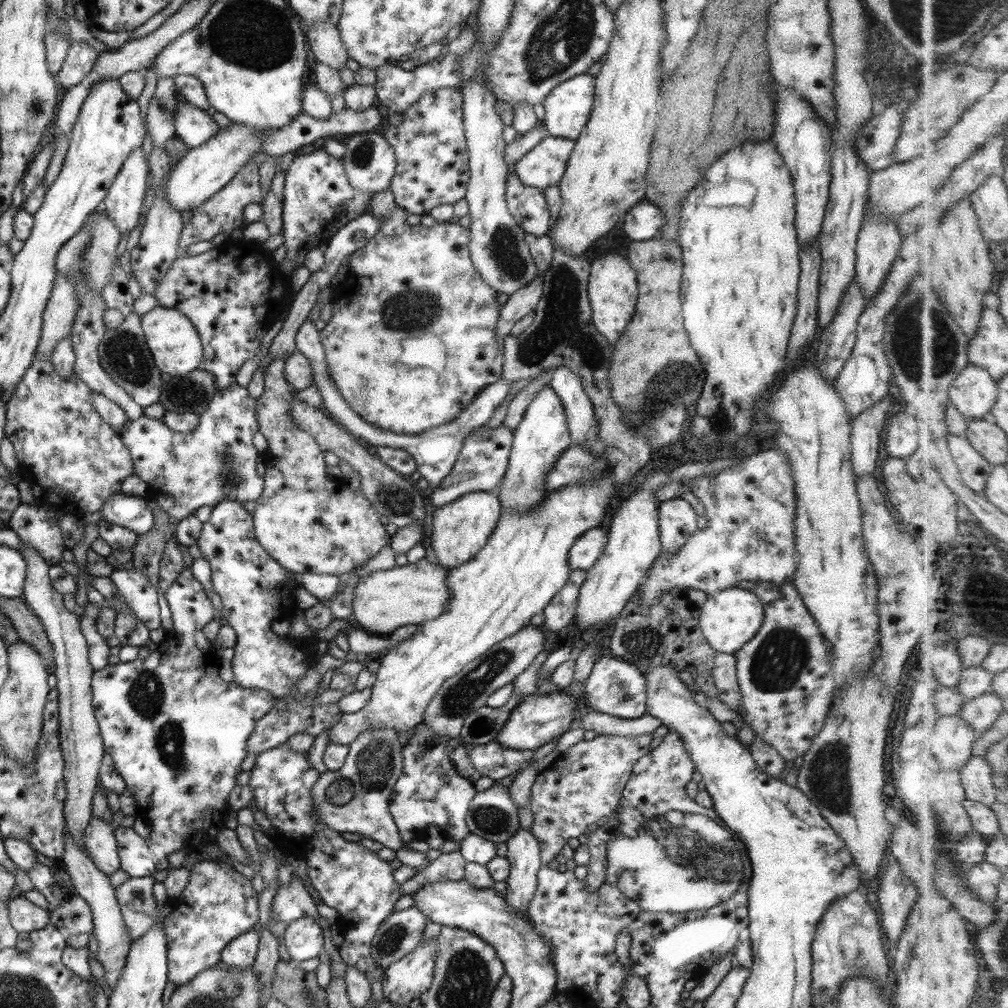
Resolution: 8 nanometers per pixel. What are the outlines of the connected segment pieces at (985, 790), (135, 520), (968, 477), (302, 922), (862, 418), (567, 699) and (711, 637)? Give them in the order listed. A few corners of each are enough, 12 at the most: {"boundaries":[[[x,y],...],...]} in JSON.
{"boundaries":[[[973,755],[961,769],[967,799],[996,801],[993,766]],[[118,493],[102,505],[103,521],[135,535],[151,530],[153,516],[139,498]],[[966,436],[947,440],[965,485],[985,496],[995,466]],[[314,918],[285,925],[283,942],[295,963],[318,957],[323,944]],[[893,399],[851,421],[849,456],[856,479],[874,471],[879,432]],[[522,697],[494,742],[530,753],[571,728],[576,698]],[[752,590],[708,595],[698,627],[715,652],[734,654],[759,630]]]}

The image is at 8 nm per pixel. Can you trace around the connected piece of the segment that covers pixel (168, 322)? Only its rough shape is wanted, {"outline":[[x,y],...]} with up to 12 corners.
{"outline":[[157,305],[140,316],[165,377],[197,369],[203,346],[185,315]]}

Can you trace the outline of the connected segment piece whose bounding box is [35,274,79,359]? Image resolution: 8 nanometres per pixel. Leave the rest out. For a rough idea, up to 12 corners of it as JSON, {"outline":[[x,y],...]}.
{"outline":[[55,274],[35,350],[50,359],[79,307],[72,280]]}

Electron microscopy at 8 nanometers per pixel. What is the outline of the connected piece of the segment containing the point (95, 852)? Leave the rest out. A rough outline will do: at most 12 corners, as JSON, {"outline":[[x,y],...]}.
{"outline":[[92,816],[83,844],[97,870],[120,868],[111,825]]}

